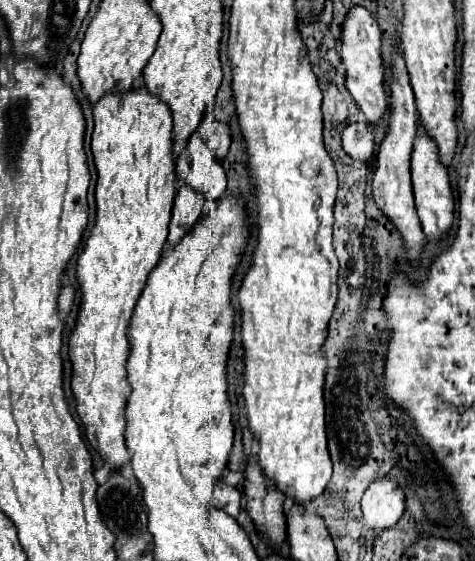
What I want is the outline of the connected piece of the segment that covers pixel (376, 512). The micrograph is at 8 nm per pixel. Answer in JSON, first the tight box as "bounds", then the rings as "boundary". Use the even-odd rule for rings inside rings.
{"bounds":[361,478,405,532],"boundary":[[[391,478],[375,480],[361,500],[363,522],[373,532],[391,528],[405,510],[405,492]]]}

